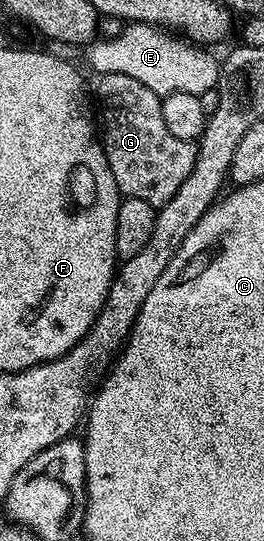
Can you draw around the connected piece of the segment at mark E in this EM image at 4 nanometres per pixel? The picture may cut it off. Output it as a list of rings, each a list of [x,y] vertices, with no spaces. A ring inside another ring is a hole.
[[[129,22],[124,28],[126,29],[121,35],[116,35],[113,39],[97,38],[87,48],[88,63],[96,70],[97,76],[106,73],[126,73],[126,77],[142,81],[146,89],[161,97],[179,91],[200,96],[217,86],[216,82],[219,81],[220,75],[222,76],[222,67],[218,59],[216,63],[214,56],[204,52],[207,50],[170,39],[165,30],[149,23]]]

